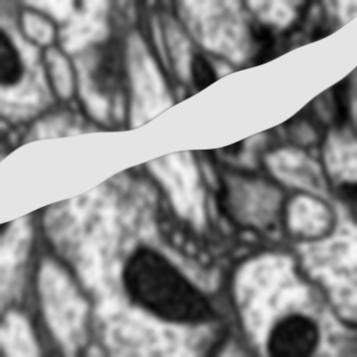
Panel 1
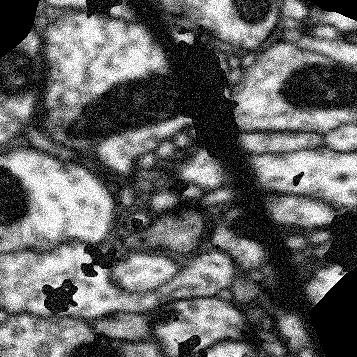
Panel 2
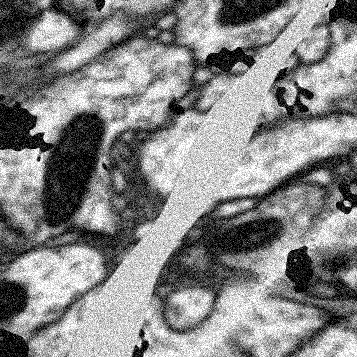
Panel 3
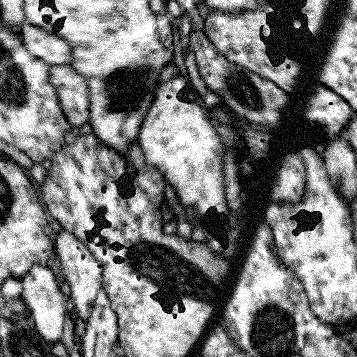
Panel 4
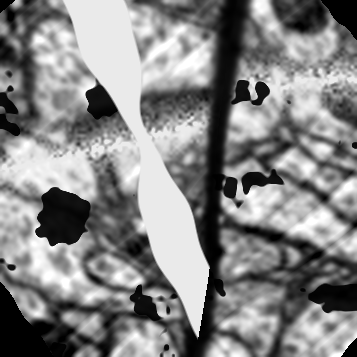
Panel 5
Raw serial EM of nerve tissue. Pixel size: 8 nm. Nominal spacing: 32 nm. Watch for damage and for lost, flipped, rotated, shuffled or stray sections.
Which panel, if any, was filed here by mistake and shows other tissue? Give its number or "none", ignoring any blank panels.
none

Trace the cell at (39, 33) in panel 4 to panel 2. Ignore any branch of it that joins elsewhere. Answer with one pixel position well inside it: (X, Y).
(349, 139)

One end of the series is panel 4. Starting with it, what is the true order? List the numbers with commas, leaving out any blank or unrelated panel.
4, 1, 2, 3, 5

